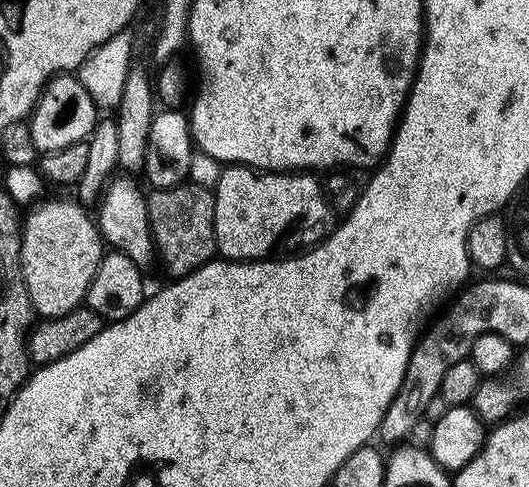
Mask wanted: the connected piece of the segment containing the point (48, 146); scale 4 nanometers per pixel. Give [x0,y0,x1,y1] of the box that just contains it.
[26,74,98,154]

